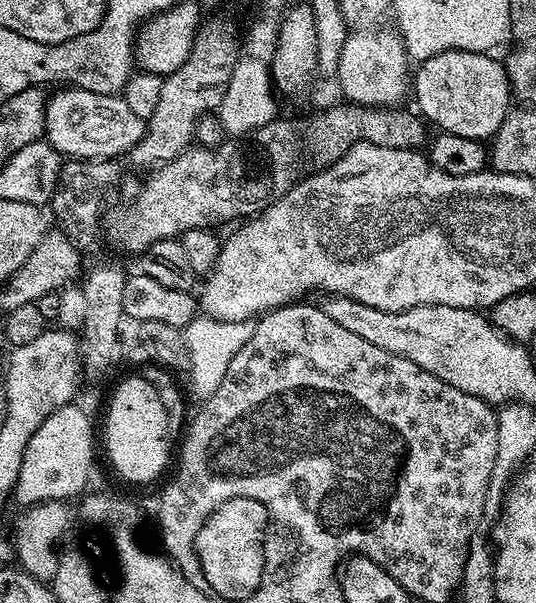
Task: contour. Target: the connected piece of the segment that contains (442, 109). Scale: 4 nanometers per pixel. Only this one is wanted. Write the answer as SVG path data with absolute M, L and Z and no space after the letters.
M450 49L418 62L419 70L413 73L413 97L415 93L418 112L444 133L465 135L465 139L477 139L481 143L494 138L505 115L513 108L513 90L504 62L502 65L491 57L494 56L490 52Z

